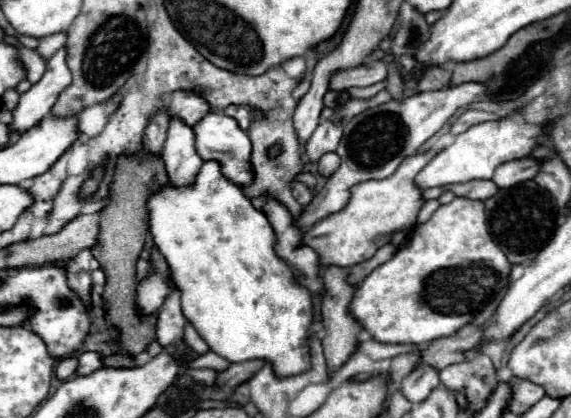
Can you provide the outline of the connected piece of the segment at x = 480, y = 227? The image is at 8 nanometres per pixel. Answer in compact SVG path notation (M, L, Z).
M455 198L453 202L439 206L425 224L415 226L411 238L395 252L389 262L377 266L359 284L351 300L351 314L375 340L385 344L425 346L437 338L453 336L509 286L511 262L491 240L483 212L485 204L481 200L469 198Z

